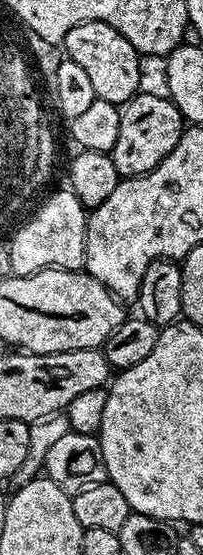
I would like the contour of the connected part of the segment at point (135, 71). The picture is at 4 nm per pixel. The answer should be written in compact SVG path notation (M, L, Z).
M83 22L70 28L64 37L62 49L67 58L74 60L74 64L79 64L88 73L97 98L121 107L141 89L142 55L134 48L134 44L130 44L130 40L126 40L126 36L122 36L122 32L110 28L110 24Z

